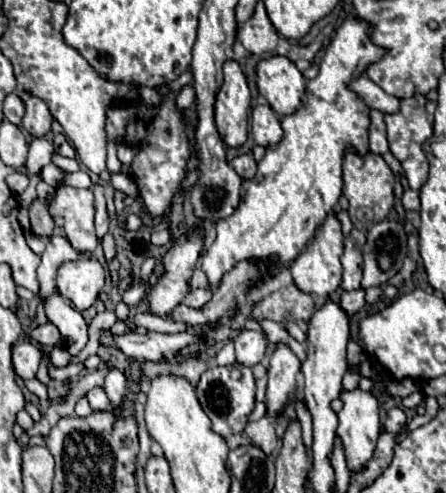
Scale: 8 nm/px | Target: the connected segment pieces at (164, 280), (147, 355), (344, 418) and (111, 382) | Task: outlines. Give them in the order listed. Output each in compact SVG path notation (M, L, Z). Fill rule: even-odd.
M192 231L186 237L176 239L172 249L164 257L166 273L148 291L146 301L150 313L158 317L170 315L172 309L184 299L192 271L196 267L202 249L204 249L204 237L198 231Z
M104 331L104 335L100 337L102 345L112 345L118 347L120 351L124 351L130 357L136 359L148 359L148 361L170 361L182 347L190 345L198 341L196 333L174 333L174 335L166 335L166 333L146 333L146 335L118 335L112 337L110 331Z
M352 389L352 391L342 391L340 399L344 403L342 411L338 413L338 435L344 443L344 453L346 453L346 463L350 471L358 471L360 467L366 465L366 461L372 457L372 451L376 447L378 441L378 433L380 433L380 405L378 399L374 397L374 393L370 391L362 391L362 389Z
M112 369L106 377L104 391L110 399L110 407L116 411L118 405L122 405L122 397L126 397L126 377L124 377L124 373L118 371L118 369Z

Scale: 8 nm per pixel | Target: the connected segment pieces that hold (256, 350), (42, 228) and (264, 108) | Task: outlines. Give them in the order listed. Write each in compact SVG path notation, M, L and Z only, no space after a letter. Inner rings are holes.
M242 331L236 341L236 361L246 367L254 367L264 359L268 339L258 331Z
M36 199L30 205L28 213L30 213L30 223L32 223L32 233L38 235L38 237L42 237L42 239L48 239L52 235L52 231L54 231L54 219L50 217L50 213L42 205L42 201Z
M256 105L252 111L252 135L262 147L274 147L282 139L280 119L270 109L270 105Z

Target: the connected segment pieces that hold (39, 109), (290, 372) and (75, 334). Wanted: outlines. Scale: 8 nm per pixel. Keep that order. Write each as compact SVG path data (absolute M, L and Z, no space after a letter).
M30 93L22 95L22 101L26 105L26 115L22 119L24 131L28 131L32 137L44 137L50 133L52 125L52 115L46 107L46 103Z
M278 343L272 359L270 359L270 371L268 371L268 389L266 389L266 417L276 419L290 393L296 389L296 379L300 373L300 361L290 351L288 345Z
M52 295L44 299L46 317L50 323L54 323L60 333L68 339L66 351L70 355L78 355L84 345L88 343L88 325L78 309L74 309L62 295Z

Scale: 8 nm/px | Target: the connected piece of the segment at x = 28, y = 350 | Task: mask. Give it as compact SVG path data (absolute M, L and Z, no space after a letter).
M16 343L12 349L14 371L22 379L34 379L38 365L42 361L42 353L34 343Z

